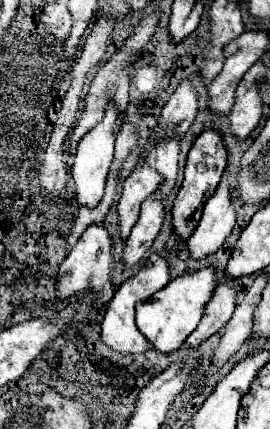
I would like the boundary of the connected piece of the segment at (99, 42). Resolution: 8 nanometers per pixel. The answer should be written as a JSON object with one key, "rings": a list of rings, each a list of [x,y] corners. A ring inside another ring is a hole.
{"rings":[[[103,16],[103,18],[97,20],[97,24],[91,30],[91,34],[87,36],[87,40],[83,44],[83,50],[81,50],[81,56],[77,60],[77,66],[73,70],[73,88],[75,90],[81,90],[83,80],[85,80],[85,74],[89,72],[89,68],[93,68],[95,64],[99,64],[101,56],[105,54],[107,44],[111,40],[113,24],[115,24],[113,18]]]}

